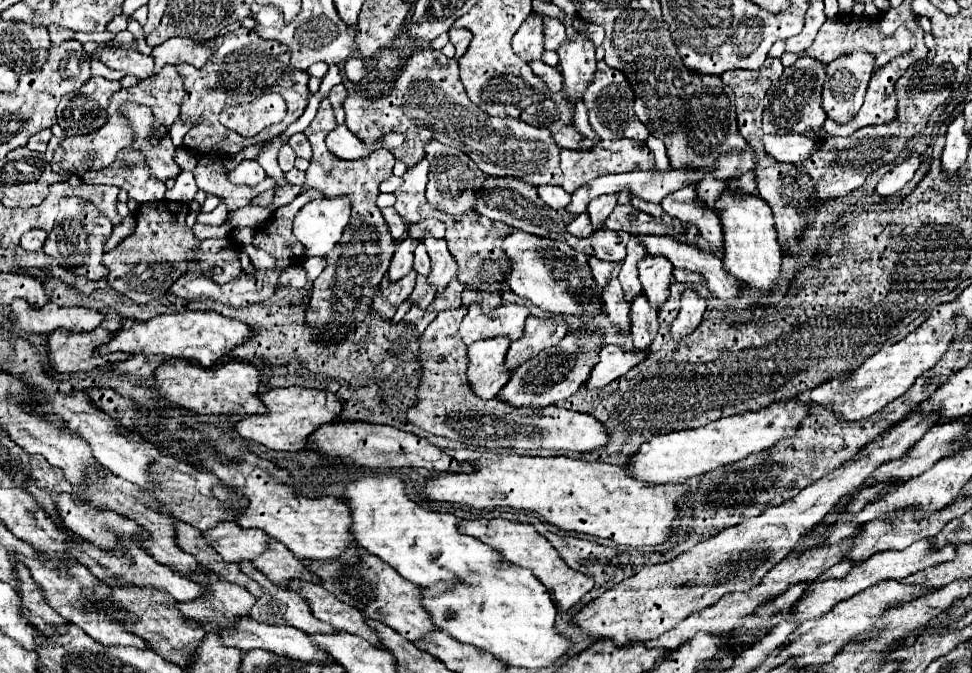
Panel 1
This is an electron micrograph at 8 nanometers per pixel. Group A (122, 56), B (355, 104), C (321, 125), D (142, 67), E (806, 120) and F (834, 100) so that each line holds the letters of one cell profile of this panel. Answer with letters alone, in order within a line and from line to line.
A D
B
C
E
F

